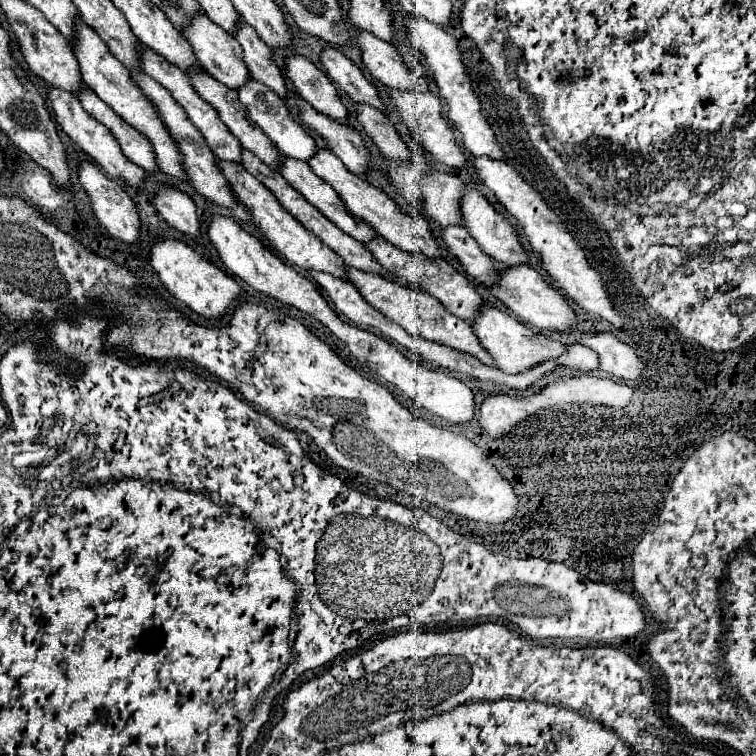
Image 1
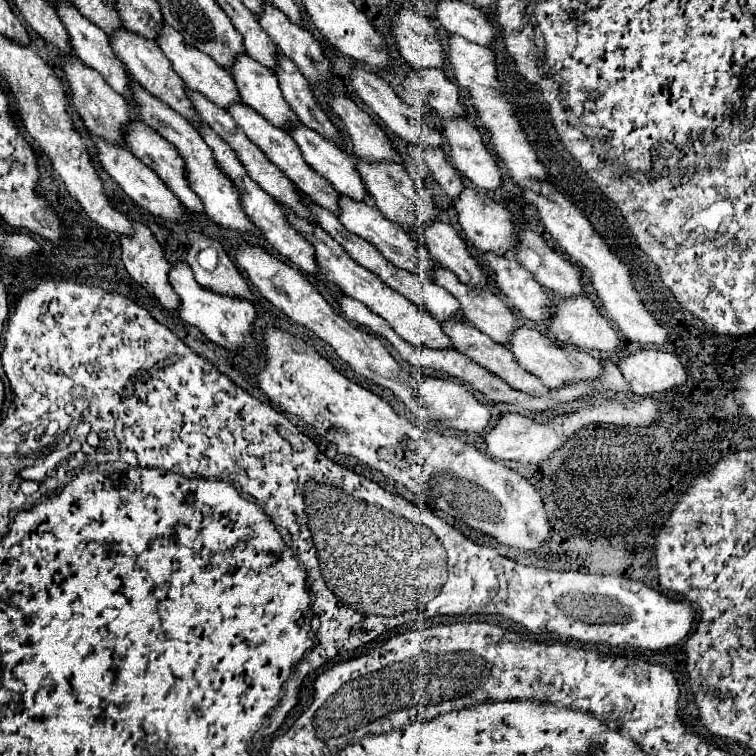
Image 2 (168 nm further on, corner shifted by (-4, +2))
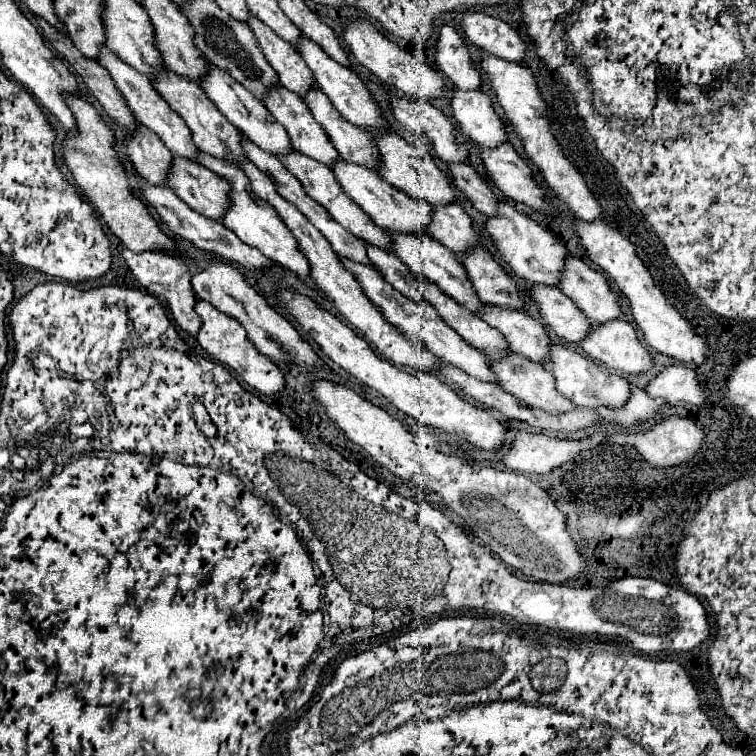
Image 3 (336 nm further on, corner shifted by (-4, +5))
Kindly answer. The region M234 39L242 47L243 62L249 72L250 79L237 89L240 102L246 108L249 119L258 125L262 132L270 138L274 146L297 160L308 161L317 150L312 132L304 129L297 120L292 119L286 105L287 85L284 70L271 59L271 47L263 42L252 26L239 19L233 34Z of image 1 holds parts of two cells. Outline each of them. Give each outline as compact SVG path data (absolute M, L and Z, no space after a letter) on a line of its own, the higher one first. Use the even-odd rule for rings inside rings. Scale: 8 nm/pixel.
M239 19L231 35L242 47L243 62L246 64L250 79L261 82L285 99L287 94L286 77L284 70L281 70L271 59L271 47L263 42L254 28L243 22L243 19Z
M249 79L237 89L237 94L240 102L246 108L249 119L260 127L282 154L287 154L297 160L308 161L308 158L316 152L317 146L312 132L304 129L297 120L292 119L285 103L286 100L275 94L274 90L261 82Z

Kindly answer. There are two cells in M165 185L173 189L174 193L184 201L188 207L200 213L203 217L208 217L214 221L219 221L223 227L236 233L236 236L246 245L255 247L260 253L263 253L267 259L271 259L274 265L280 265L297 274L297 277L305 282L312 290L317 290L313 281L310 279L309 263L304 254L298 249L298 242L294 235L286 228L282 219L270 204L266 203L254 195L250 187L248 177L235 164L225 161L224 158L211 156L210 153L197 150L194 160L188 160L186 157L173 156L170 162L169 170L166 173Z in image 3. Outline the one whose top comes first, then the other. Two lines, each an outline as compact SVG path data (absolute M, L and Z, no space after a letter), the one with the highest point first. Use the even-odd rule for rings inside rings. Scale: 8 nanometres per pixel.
M197 150L194 156L194 162L200 163L209 169L210 172L216 173L221 179L228 183L230 190L228 191L228 200L230 205L228 210L222 215L221 224L230 231L236 233L236 236L246 245L255 247L260 253L263 253L267 259L271 259L274 265L280 265L297 274L297 277L305 282L312 290L317 290L313 281L310 279L309 263L306 261L304 254L298 249L298 242L294 235L286 228L282 219L270 204L266 203L254 195L250 187L248 177L235 164L225 161L224 158L211 156L210 153Z
M173 156L169 170L166 173L165 185L173 189L174 193L184 201L188 207L200 213L203 217L208 217L214 221L221 222L222 215L228 210L230 200L228 191L230 187L224 179L216 173L210 172L203 165L186 157Z

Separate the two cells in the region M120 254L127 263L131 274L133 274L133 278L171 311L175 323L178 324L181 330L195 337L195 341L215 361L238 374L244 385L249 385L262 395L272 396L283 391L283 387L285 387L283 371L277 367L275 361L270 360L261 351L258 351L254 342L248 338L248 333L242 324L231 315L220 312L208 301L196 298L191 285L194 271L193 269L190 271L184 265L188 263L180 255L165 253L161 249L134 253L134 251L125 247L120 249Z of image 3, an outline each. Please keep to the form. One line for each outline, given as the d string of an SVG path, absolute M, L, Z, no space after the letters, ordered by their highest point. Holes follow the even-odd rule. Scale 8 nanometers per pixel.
M122 247L120 254L127 263L133 278L139 282L143 288L149 293L156 296L164 305L171 311L175 323L186 331L190 336L195 337L198 330L202 326L202 318L196 314L194 310L195 301L197 298L192 289L191 279L194 274L193 269L190 271L184 264L186 261L180 255L173 255L172 253L165 253L161 249L151 249L142 251L142 253L134 253L134 251Z
M197 299L194 310L202 318L202 326L195 336L195 341L210 354L211 357L223 366L235 372L241 378L244 385L249 385L257 392L265 396L272 396L283 391L285 380L283 371L280 370L275 361L270 360L261 351L258 351L253 341L248 338L246 329L231 315L220 312L214 305Z

